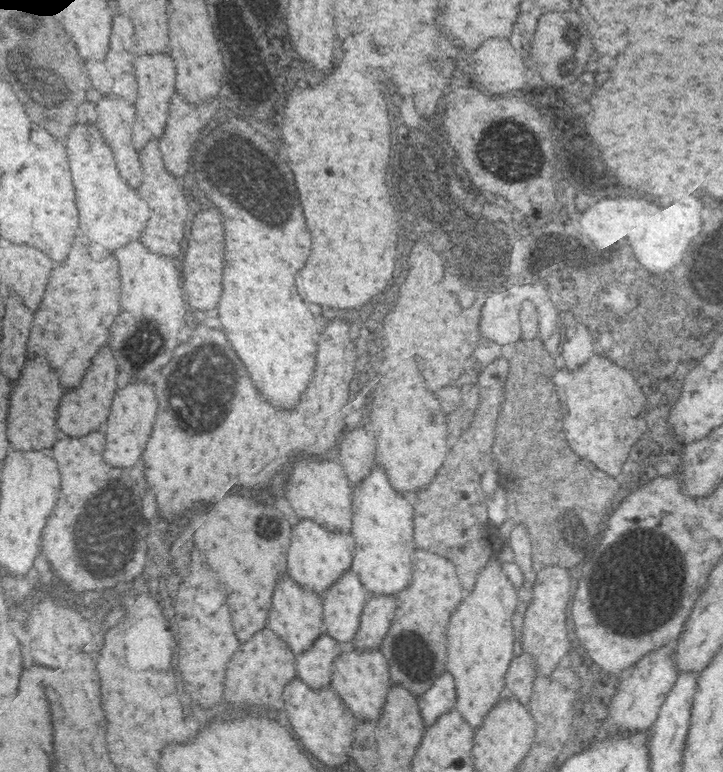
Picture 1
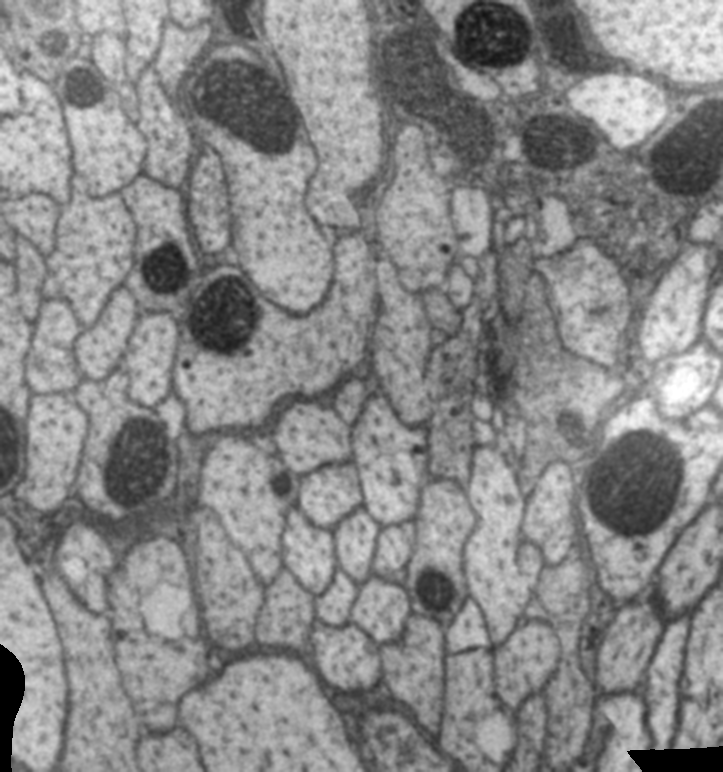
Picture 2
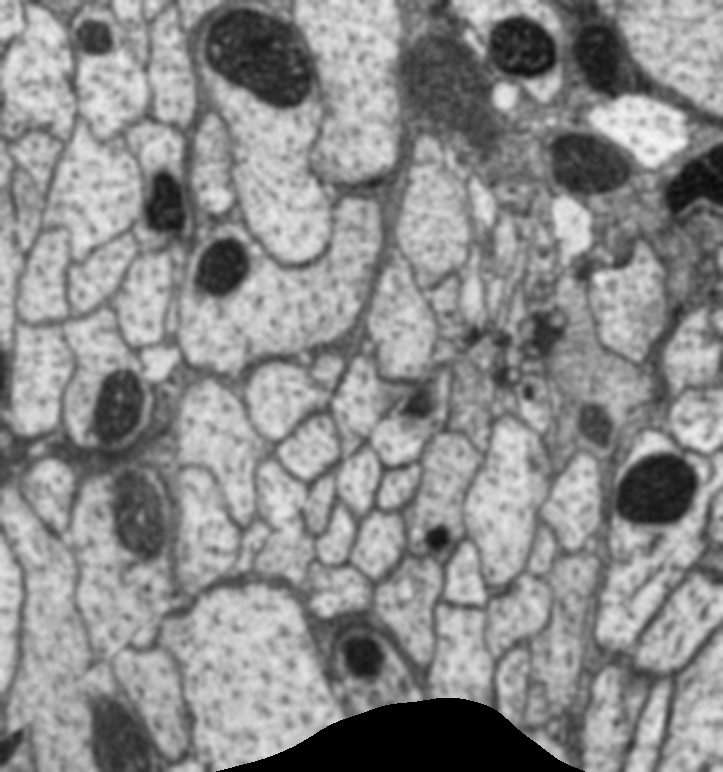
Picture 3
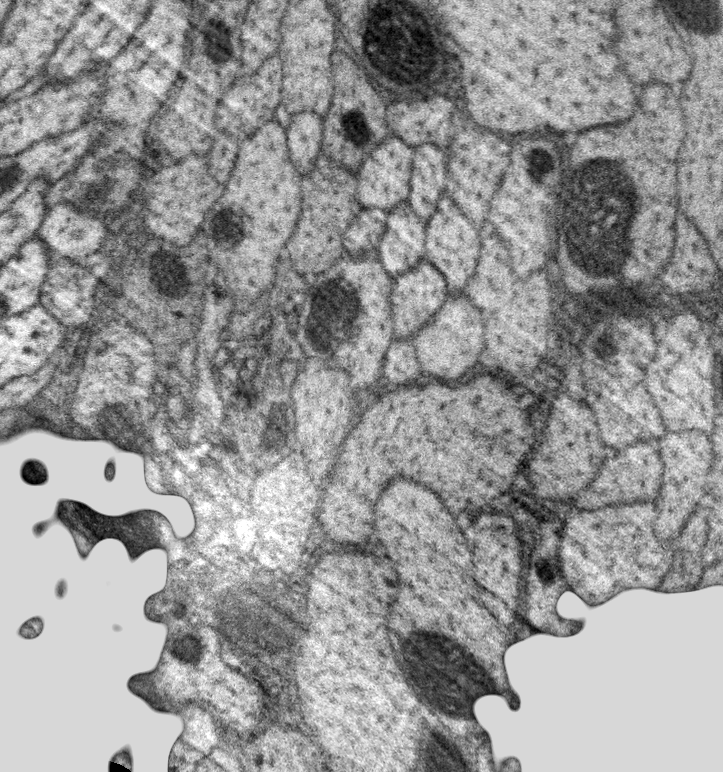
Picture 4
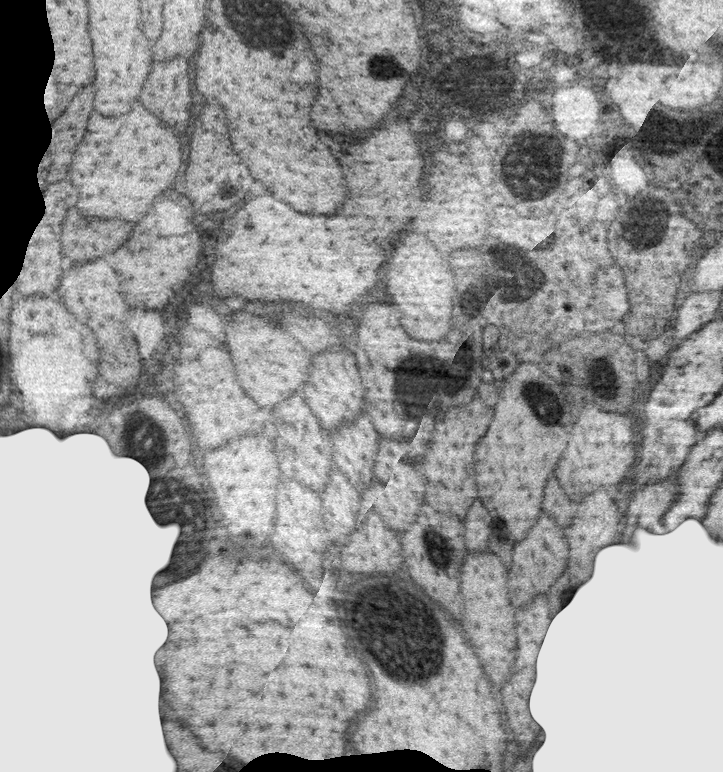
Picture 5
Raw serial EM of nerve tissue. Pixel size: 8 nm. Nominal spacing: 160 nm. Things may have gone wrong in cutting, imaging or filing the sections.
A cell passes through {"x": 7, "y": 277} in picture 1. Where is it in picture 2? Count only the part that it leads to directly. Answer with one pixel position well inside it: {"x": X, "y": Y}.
{"x": 35, "y": 216}

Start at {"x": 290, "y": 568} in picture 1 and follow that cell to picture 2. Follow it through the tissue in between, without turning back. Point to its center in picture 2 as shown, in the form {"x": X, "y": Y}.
{"x": 325, "y": 495}

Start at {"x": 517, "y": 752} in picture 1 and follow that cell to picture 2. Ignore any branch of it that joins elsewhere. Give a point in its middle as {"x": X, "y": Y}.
{"x": 522, "y": 662}

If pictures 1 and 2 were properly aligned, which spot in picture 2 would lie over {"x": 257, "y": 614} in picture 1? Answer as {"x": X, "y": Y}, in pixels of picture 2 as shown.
{"x": 274, "y": 578}

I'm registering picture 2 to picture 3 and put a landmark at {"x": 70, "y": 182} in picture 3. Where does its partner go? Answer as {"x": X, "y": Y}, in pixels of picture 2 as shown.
{"x": 67, "y": 226}

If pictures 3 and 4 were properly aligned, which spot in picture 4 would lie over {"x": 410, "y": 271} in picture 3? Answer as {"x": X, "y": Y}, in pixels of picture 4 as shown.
{"x": 309, "y": 452}

